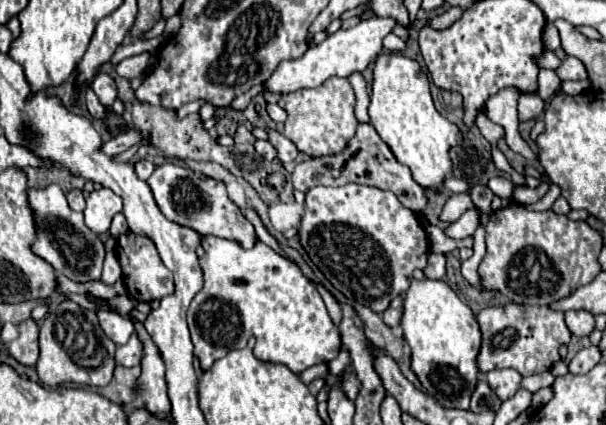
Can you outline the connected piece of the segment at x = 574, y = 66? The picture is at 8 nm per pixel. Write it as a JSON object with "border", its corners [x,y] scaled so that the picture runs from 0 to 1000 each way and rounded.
{"border":[[[934,132],[927,155],[917,169],[921,169],[924,188],[970,188],[967,155],[947,132]]]}

